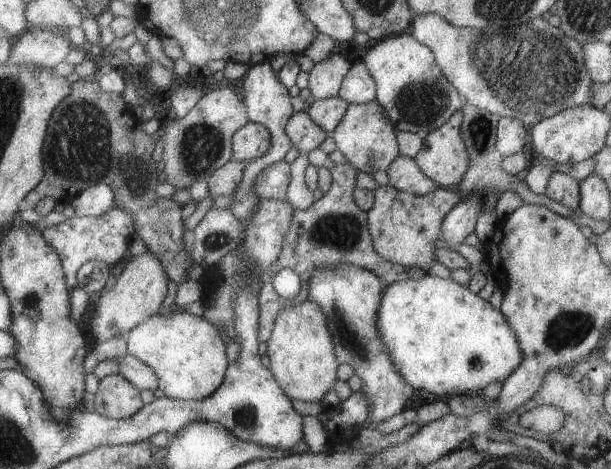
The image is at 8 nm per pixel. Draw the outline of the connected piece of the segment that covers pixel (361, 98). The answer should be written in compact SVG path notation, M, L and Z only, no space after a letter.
M353 63L338 92L338 97L349 104L363 104L374 100L376 85L364 63Z

